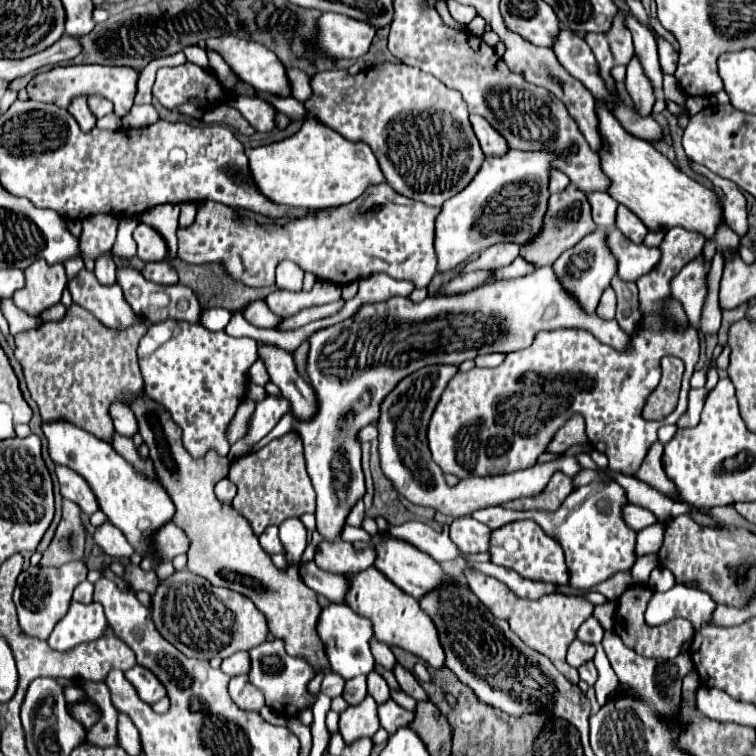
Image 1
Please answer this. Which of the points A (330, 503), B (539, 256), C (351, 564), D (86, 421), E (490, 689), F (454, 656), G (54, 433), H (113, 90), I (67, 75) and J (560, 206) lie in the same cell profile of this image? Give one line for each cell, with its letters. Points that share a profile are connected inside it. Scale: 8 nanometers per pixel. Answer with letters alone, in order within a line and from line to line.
A
B J
C
D
E F
G
H I

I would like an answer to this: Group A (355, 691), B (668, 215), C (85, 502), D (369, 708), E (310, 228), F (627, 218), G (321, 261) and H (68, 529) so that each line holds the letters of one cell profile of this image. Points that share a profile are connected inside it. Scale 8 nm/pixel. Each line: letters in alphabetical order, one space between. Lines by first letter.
A
B
C
D
E G
F
H

